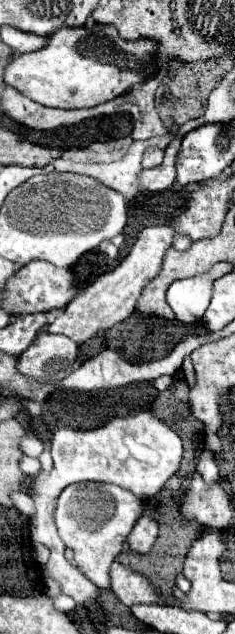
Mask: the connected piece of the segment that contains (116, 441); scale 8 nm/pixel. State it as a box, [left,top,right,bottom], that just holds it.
[29,411,183,603]

